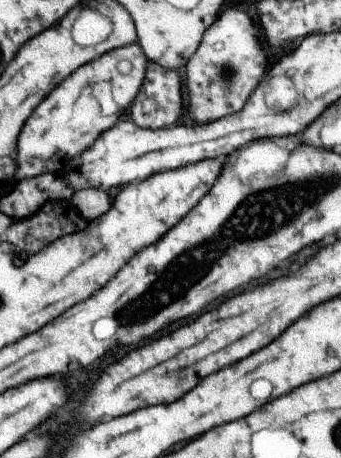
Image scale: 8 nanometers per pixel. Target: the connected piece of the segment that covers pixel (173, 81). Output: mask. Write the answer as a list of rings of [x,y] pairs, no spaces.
[[[147,60],[143,83],[141,83],[135,99],[131,101],[131,105],[127,108],[125,117],[139,129],[159,129],[173,125],[181,115],[182,89],[184,89],[182,73],[173,71],[173,69],[165,69],[162,65]]]

